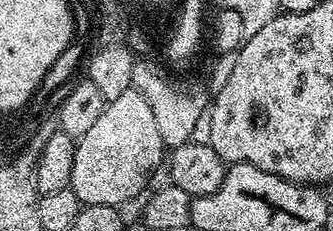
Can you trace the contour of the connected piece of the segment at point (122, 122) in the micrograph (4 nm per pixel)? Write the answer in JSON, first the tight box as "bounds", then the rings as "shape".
{"bounds":[70,89,166,206],"shape":[[[133,89],[125,91],[120,93],[120,97],[109,100],[99,120],[84,135],[79,136],[75,144],[70,188],[76,193],[81,204],[121,206],[122,203],[141,193],[161,159],[163,162],[165,153],[166,146],[160,137],[159,129],[156,127],[156,117],[153,116],[148,101],[144,101],[139,91]]]}

